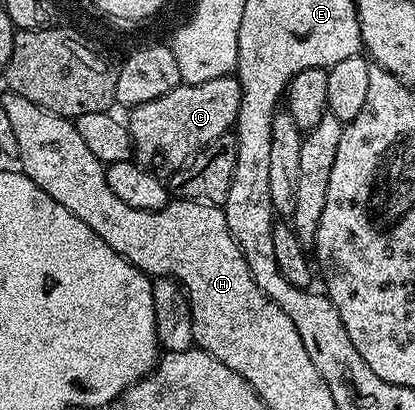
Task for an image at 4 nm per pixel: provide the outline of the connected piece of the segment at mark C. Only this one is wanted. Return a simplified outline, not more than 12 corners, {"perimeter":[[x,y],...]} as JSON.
{"perimeter":[[232,74],[182,82],[126,116],[136,163],[184,167],[233,131]]}

